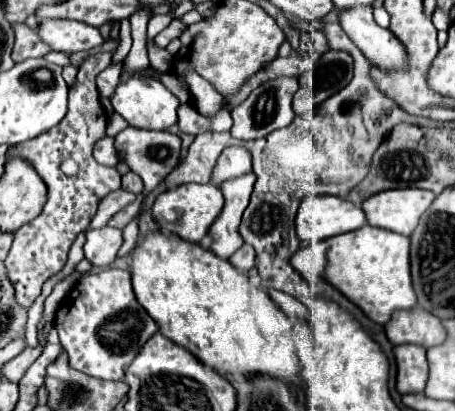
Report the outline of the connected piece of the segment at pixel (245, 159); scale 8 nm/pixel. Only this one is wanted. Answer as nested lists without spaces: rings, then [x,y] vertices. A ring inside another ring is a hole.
[[[227,147],[221,157],[217,159],[217,165],[211,173],[211,183],[215,187],[221,187],[227,179],[237,179],[239,175],[245,175],[251,171],[251,155],[245,147]]]

